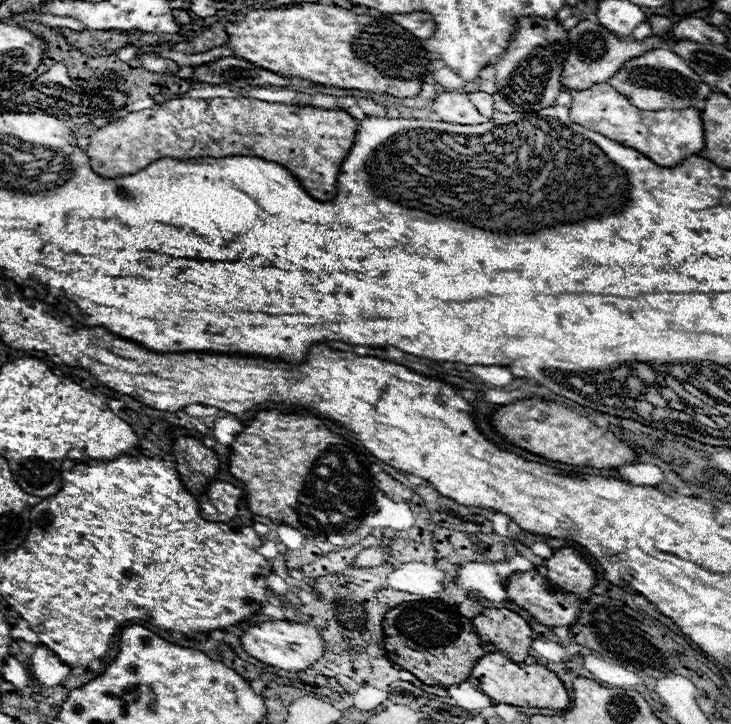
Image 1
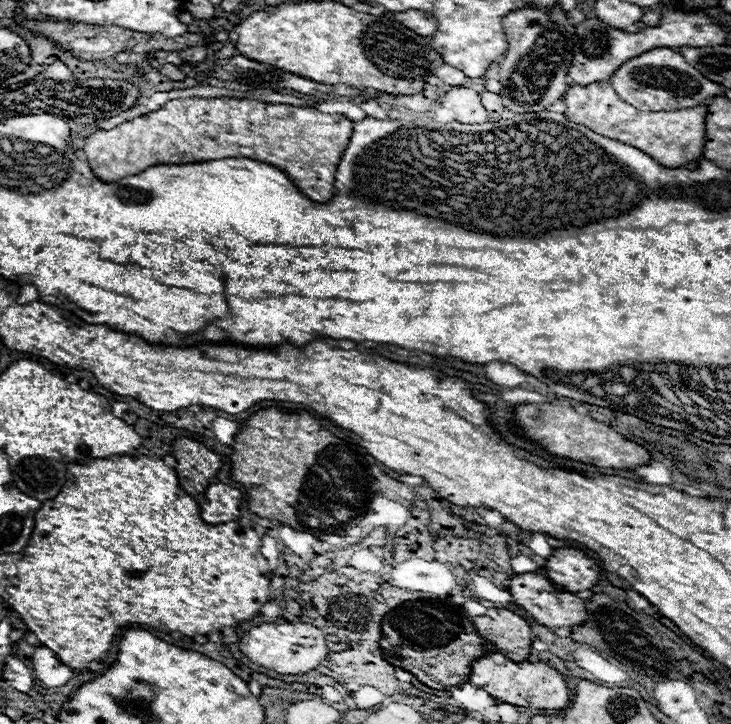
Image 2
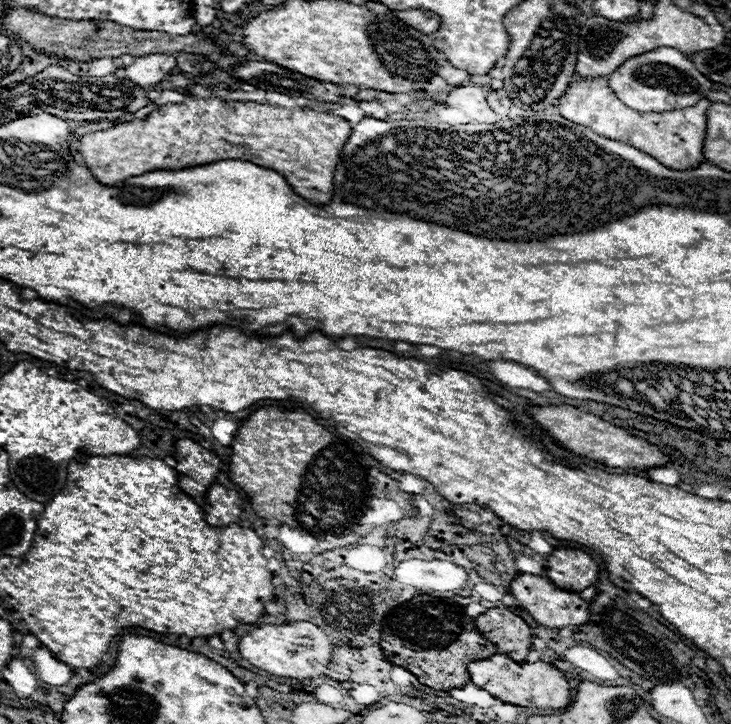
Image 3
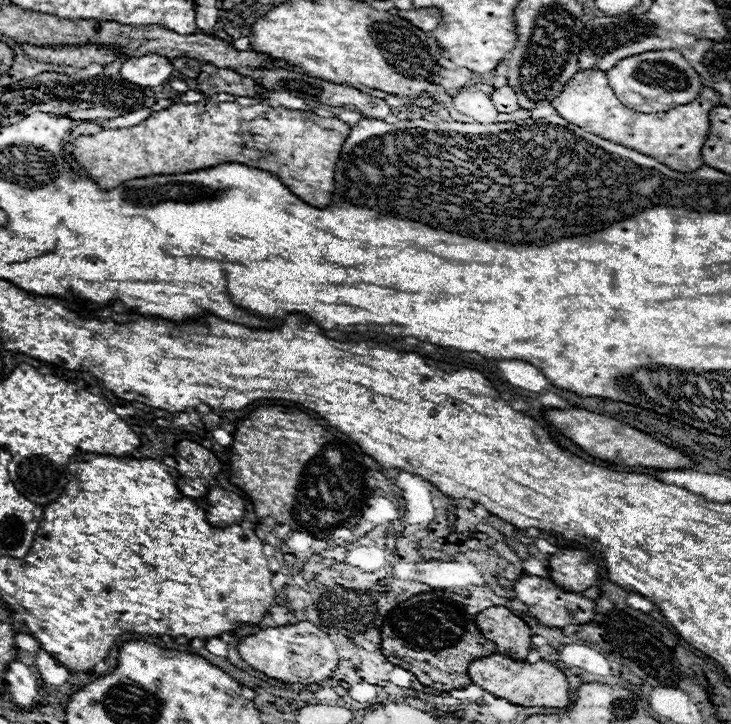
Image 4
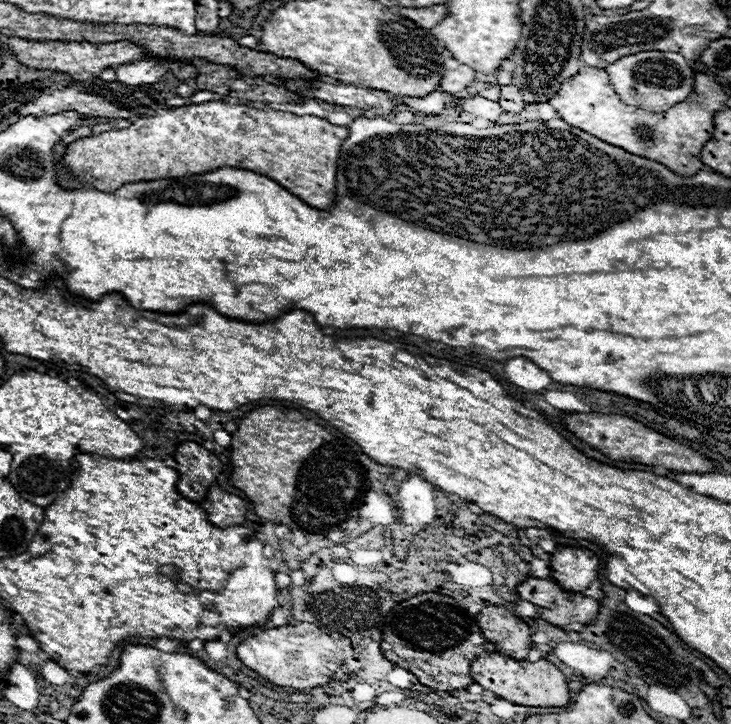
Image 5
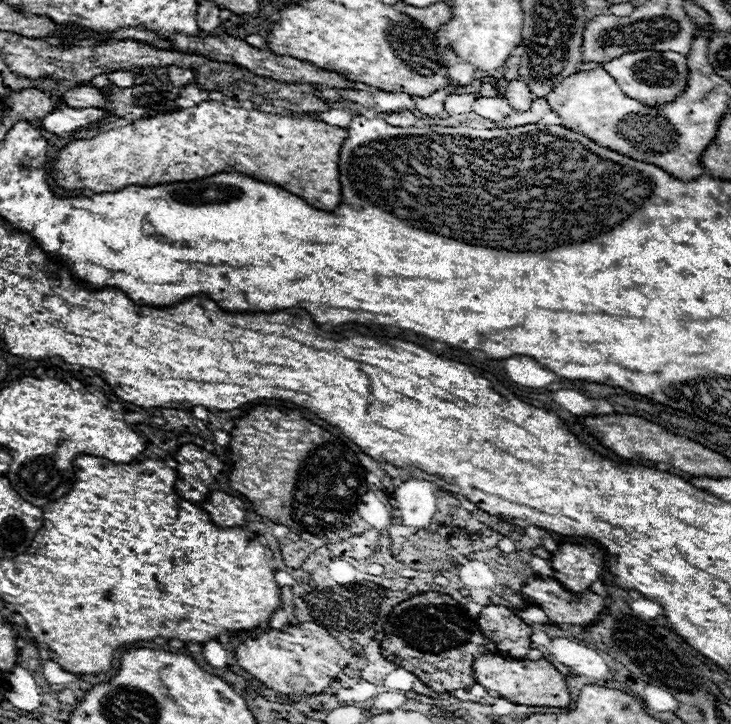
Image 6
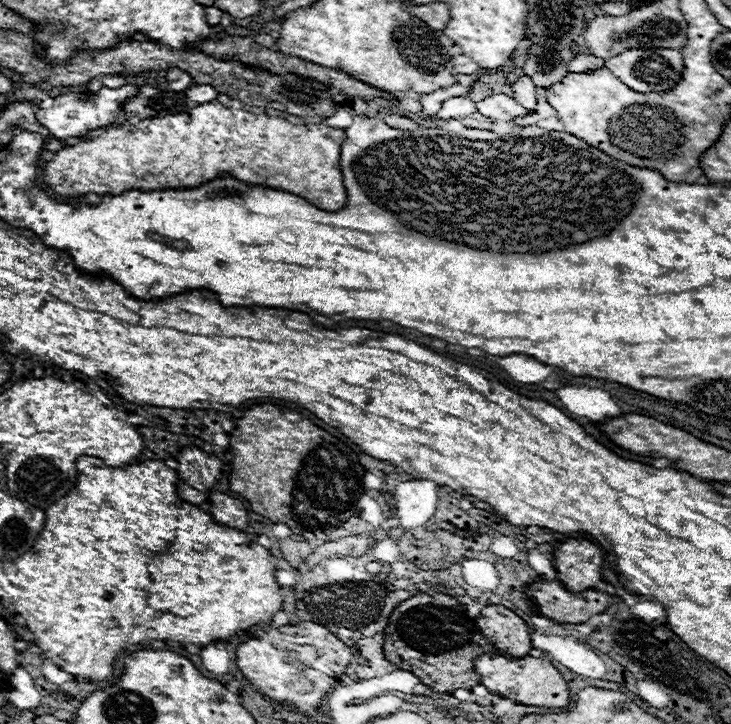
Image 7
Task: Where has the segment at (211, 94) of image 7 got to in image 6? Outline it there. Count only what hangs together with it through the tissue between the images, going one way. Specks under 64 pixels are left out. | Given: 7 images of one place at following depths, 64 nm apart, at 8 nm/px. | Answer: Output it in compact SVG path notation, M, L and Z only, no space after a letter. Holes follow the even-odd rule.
M192 84L182 86L182 88L178 90L178 94L180 94L182 100L194 102L194 104L198 104L198 102L202 102L202 100L208 100L208 90L200 90L200 88L192 86Z

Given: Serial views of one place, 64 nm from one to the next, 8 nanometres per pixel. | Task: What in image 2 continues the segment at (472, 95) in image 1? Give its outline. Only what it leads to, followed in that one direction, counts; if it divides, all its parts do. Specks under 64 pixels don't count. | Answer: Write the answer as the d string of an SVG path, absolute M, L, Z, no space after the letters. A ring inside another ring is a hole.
M482 92L482 94L480 94L480 100L482 100L482 106L484 106L490 114L504 112L504 106L502 106L502 100L500 100L498 94L494 94L494 92Z

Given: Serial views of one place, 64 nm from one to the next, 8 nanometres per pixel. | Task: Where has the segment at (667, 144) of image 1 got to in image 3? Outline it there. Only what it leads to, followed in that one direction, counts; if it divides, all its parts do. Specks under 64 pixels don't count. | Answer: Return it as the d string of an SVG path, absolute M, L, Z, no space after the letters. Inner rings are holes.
M594 78L594 80L578 80L570 84L568 92L564 92L564 96L560 96L556 104L560 106L560 114L566 120L586 126L604 138L634 146L654 156L660 164L672 170L690 170L696 168L696 164L704 162L702 144L706 138L706 110L710 106L708 98L700 100L696 106L682 110L638 112L628 108L626 104L622 104L622 100L616 98L606 78Z

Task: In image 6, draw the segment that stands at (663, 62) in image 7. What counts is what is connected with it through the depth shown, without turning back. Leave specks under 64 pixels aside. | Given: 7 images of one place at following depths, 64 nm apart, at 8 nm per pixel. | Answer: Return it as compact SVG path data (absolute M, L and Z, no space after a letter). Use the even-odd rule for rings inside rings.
M630 52L628 56L620 56L616 60L606 62L604 70L616 80L616 84L626 96L646 106L660 106L672 102L678 94L684 92L688 84L688 64L686 58L678 52Z

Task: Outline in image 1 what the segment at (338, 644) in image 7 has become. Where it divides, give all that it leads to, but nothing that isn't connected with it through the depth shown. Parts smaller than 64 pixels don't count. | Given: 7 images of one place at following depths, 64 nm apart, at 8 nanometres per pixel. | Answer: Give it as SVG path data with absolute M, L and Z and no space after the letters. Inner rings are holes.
M266 620L256 626L250 626L242 634L242 648L256 660L282 668L282 670L290 670L290 672L300 672L300 670L310 668L324 654L322 638L314 626L288 622L288 620L274 620L274 622Z

